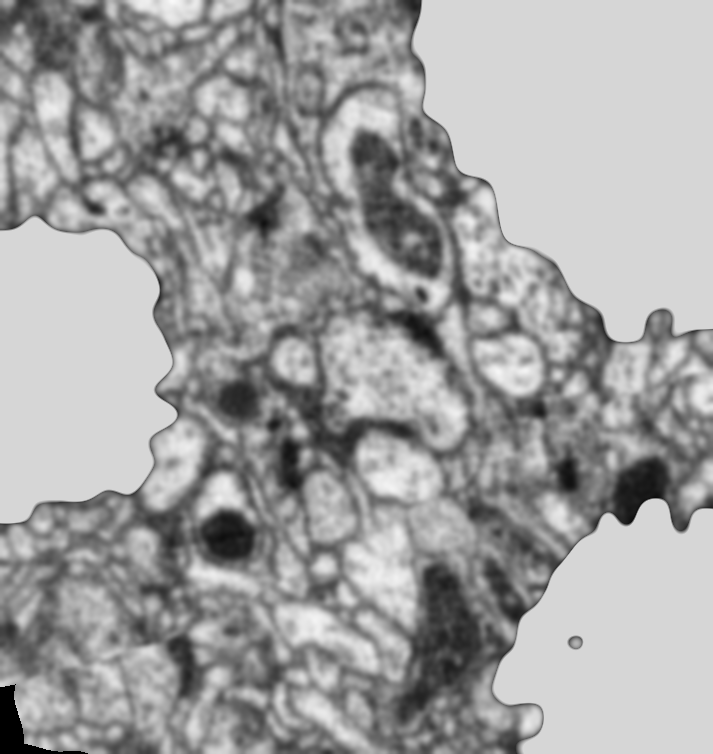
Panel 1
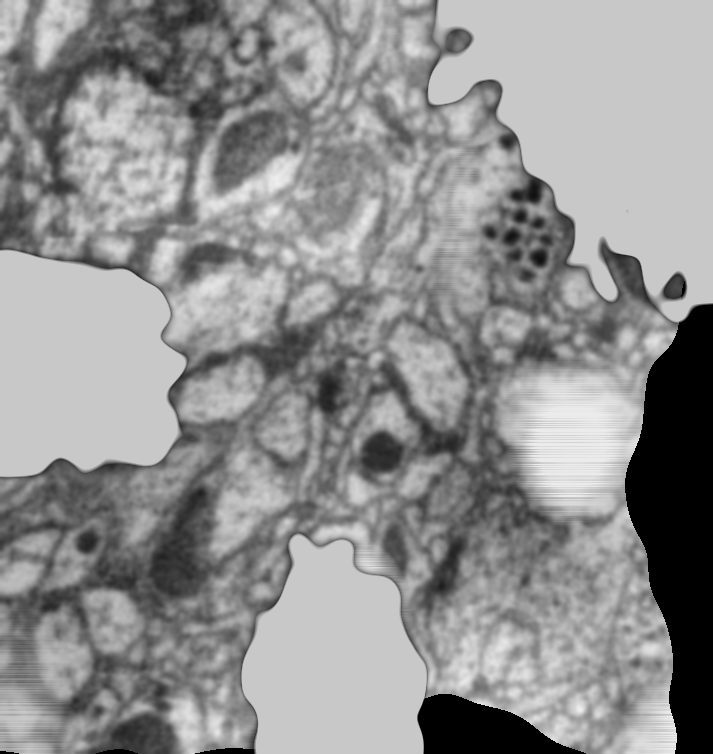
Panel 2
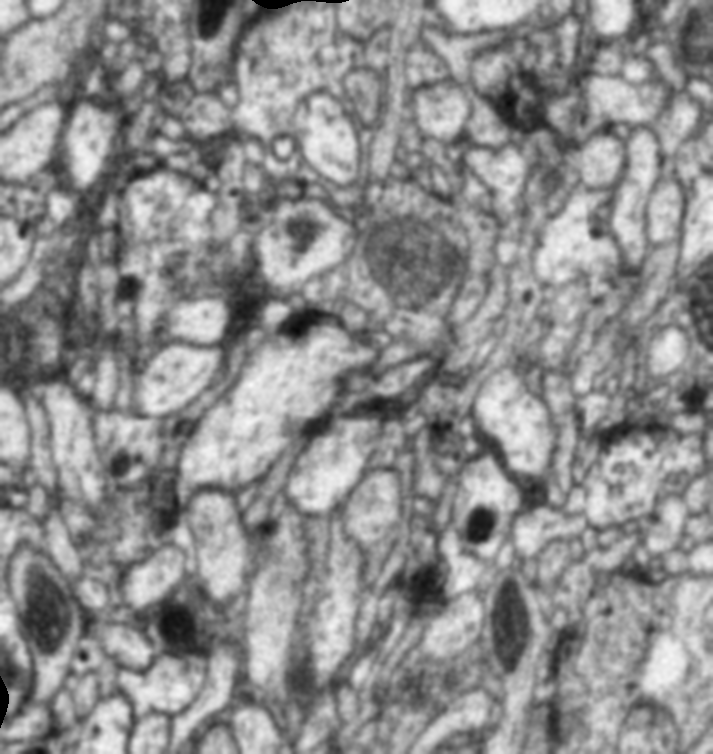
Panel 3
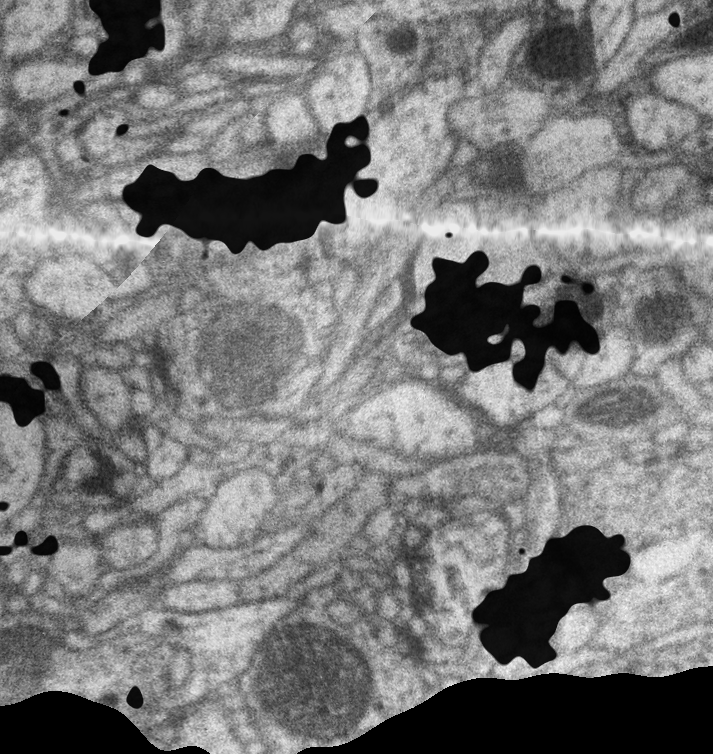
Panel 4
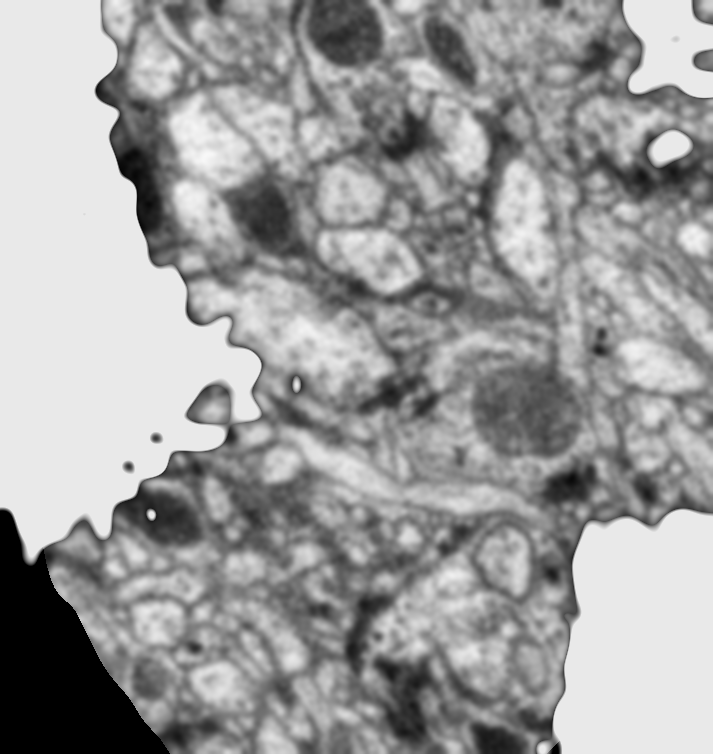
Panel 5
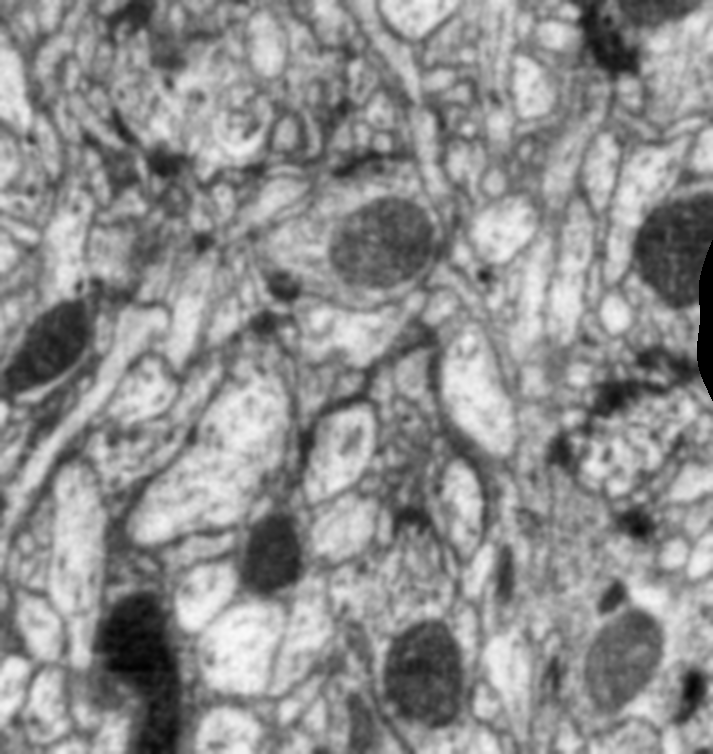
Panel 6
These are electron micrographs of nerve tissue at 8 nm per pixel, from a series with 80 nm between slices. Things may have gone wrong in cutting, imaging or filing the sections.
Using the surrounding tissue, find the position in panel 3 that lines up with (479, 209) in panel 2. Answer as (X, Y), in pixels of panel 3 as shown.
(574, 261)

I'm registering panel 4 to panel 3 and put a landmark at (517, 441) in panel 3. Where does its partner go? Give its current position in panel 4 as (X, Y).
(438, 433)

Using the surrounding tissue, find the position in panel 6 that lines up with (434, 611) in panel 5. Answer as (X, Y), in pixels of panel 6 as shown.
(212, 123)

